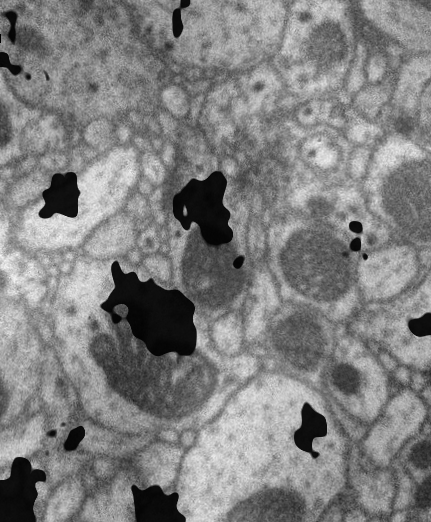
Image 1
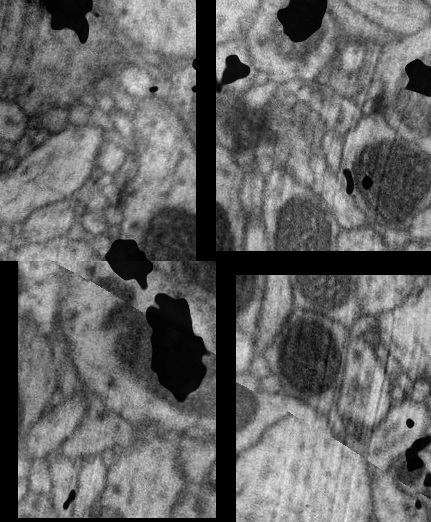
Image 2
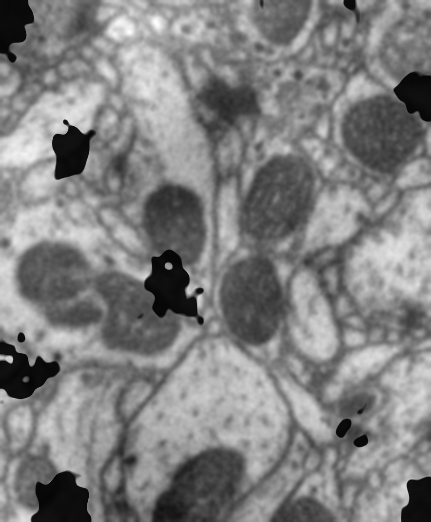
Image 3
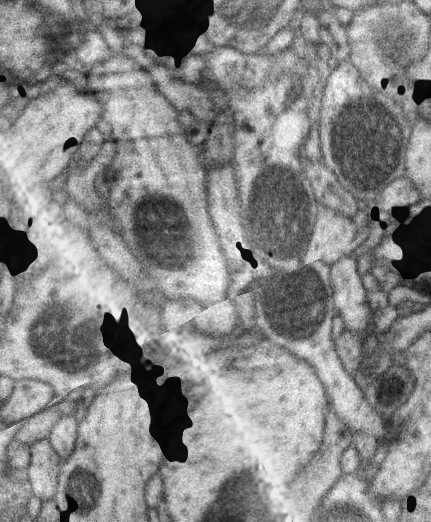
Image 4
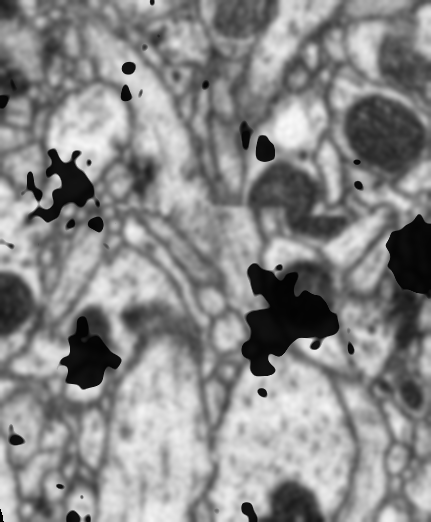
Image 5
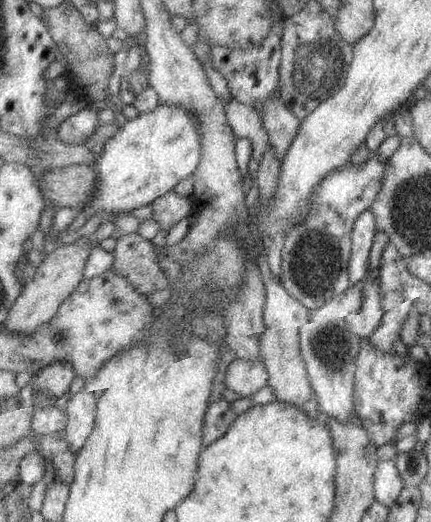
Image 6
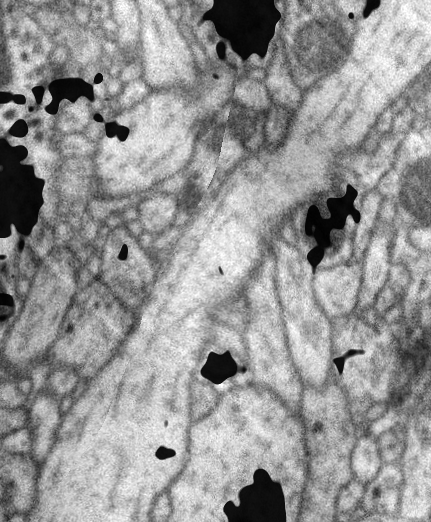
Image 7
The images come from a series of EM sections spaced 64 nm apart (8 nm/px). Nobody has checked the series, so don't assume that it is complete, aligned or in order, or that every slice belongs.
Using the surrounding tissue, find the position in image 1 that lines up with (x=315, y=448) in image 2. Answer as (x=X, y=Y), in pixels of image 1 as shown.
(x=274, y=411)

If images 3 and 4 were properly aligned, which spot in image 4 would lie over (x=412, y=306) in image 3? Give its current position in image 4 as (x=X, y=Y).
(x=430, y=283)

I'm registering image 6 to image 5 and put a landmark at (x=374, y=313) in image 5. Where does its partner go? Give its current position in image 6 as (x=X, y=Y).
(x=392, y=384)

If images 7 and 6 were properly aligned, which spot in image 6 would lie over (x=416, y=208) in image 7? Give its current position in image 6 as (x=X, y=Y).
(x=410, y=229)

